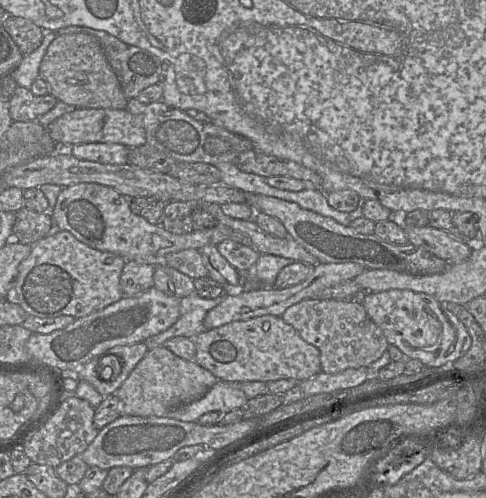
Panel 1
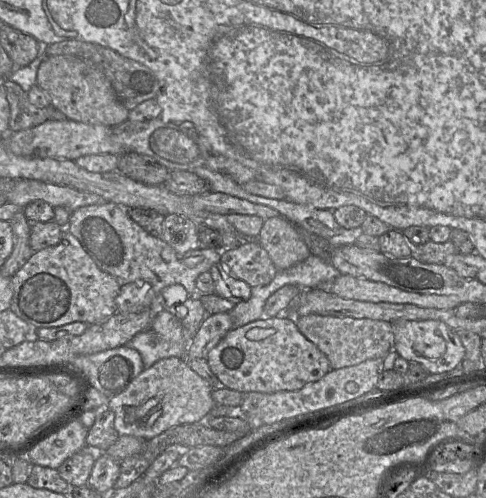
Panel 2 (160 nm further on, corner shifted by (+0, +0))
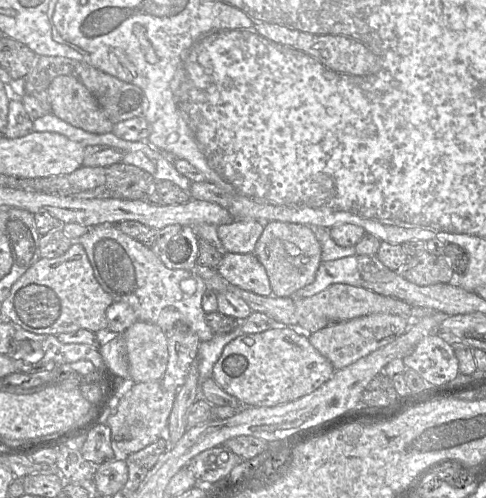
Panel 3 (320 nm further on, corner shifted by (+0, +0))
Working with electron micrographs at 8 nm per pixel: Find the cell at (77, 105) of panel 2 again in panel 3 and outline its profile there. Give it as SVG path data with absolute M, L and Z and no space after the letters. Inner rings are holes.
M57 76L48 88L52 113L90 133L112 132L114 124L105 116L91 92L75 77Z

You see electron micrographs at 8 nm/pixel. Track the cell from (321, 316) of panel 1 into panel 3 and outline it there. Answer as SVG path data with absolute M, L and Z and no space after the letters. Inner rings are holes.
M376 313L347 321L330 323L308 335L312 346L328 359L335 370L342 369L401 336L412 320L401 315Z

